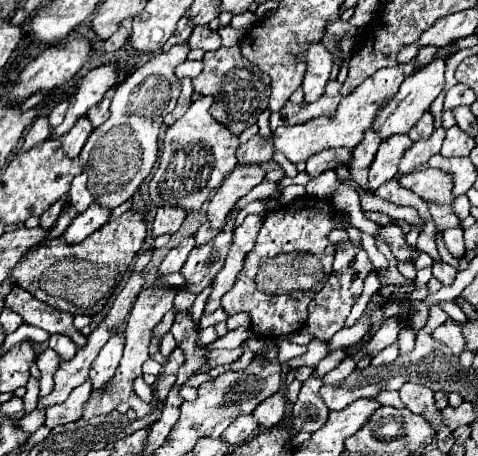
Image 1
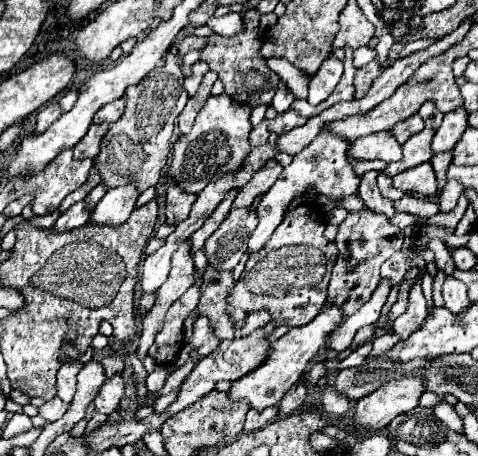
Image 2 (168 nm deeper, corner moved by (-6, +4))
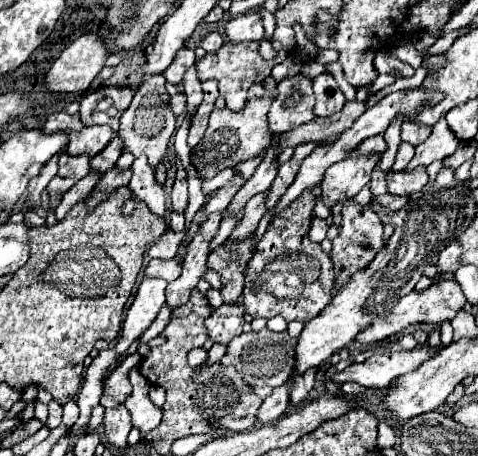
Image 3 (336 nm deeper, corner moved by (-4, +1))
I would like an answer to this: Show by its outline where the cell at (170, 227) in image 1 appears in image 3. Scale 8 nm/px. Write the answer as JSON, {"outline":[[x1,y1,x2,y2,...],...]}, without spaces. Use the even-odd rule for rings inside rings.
{"outline":[[178,161,178,173,176,173,176,181,172,187,172,209,178,213,184,213,186,205,188,205,188,183,186,183,186,171]]}

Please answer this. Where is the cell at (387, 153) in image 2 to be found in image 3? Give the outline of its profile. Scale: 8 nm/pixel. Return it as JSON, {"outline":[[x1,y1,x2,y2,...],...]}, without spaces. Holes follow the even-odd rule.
{"outline":[[380,155,356,157,356,159,348,157,326,169,320,185,324,205,334,207,336,203,360,193,360,189,370,181,370,173,378,161]]}

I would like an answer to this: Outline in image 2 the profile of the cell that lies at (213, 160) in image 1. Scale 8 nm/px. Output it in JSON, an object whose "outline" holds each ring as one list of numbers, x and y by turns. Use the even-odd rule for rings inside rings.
{"outline":[[228,94,210,96,204,104,204,110,198,112,192,130,174,142,172,164,168,170,170,180,184,192,198,194,206,184,212,184,226,174,236,174,244,164,244,158,250,154,248,134,252,126,248,118,248,106,236,106]]}

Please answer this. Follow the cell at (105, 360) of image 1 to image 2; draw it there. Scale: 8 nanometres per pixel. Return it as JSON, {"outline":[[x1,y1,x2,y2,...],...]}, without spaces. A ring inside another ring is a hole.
{"outline":[[114,374,112,378,106,378,106,382,100,386,94,404,98,412,112,414,116,412,116,408,120,408,122,398,124,398,124,380,122,374]]}

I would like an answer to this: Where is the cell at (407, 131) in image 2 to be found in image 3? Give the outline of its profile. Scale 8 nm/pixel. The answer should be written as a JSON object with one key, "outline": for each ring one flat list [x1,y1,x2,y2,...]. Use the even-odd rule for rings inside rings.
{"outline":[[374,135,374,137,368,137,362,145,358,145,358,149,352,149,348,157,358,157,360,153,362,155,372,155,372,153,384,153,386,151,386,141,382,135]]}

